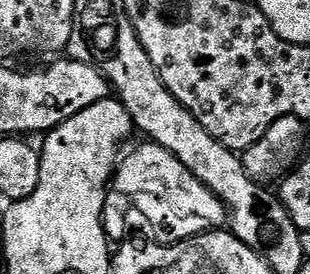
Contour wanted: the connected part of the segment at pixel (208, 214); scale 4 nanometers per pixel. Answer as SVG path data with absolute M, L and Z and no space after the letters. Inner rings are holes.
M152 143L144 144L118 164L115 170L115 189L117 185L118 191L126 193L125 197L129 199L134 199L145 191L155 195L165 193L164 197L168 197L168 202L172 205L181 205L185 213L197 213L197 217L201 217L201 225L210 225L213 231L224 230L227 225L224 203L200 179L191 175L191 171L187 171L187 167L183 167L183 163L179 163L171 151Z

